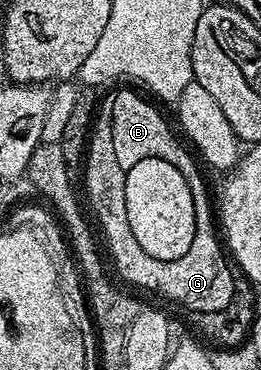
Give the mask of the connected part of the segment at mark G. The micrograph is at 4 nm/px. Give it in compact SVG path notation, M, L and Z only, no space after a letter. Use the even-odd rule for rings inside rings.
M100 107L94 117L85 149L86 164L87 200L91 203L92 212L90 215L93 220L95 215L94 223L97 228L99 223L99 228L103 231L103 240L107 243L106 255L109 260L111 255L120 278L124 280L122 283L132 284L132 286L127 285L132 289L144 288L147 292L156 292L157 295L188 308L191 314L214 314L217 310L225 310L225 306L229 306L231 299L236 296L237 288L235 288L235 276L231 273L232 265L229 263L228 253L217 231L216 213L214 211L211 213L212 193L206 192L203 204L195 208L195 233L188 253L176 260L161 260L151 254L145 254L145 250L137 246L137 238L133 235L133 229L129 227L129 210L125 206L127 169L117 162L117 154L113 151L110 107Z

